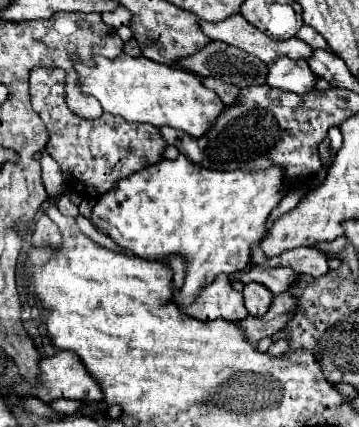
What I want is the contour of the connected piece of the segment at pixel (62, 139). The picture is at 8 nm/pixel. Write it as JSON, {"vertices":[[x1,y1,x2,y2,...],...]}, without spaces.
{"vertices":[[38,66,30,72,30,100,50,132,46,144,48,154,60,164,64,178,72,182,73,189,84,199,92,192,102,196,106,190,114,188,120,178,162,158,166,142,156,126,126,122,114,114,102,114,98,120,84,120,72,114,64,102,64,72,60,68]]}

